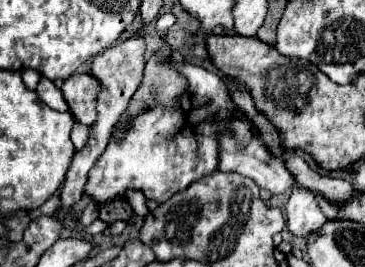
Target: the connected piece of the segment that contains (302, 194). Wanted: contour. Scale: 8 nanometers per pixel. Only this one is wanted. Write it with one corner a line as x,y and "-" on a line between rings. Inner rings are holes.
293,190
285,210
287,228
297,238
307,238
309,234
315,234
327,222
321,208
317,206
315,196
309,190

